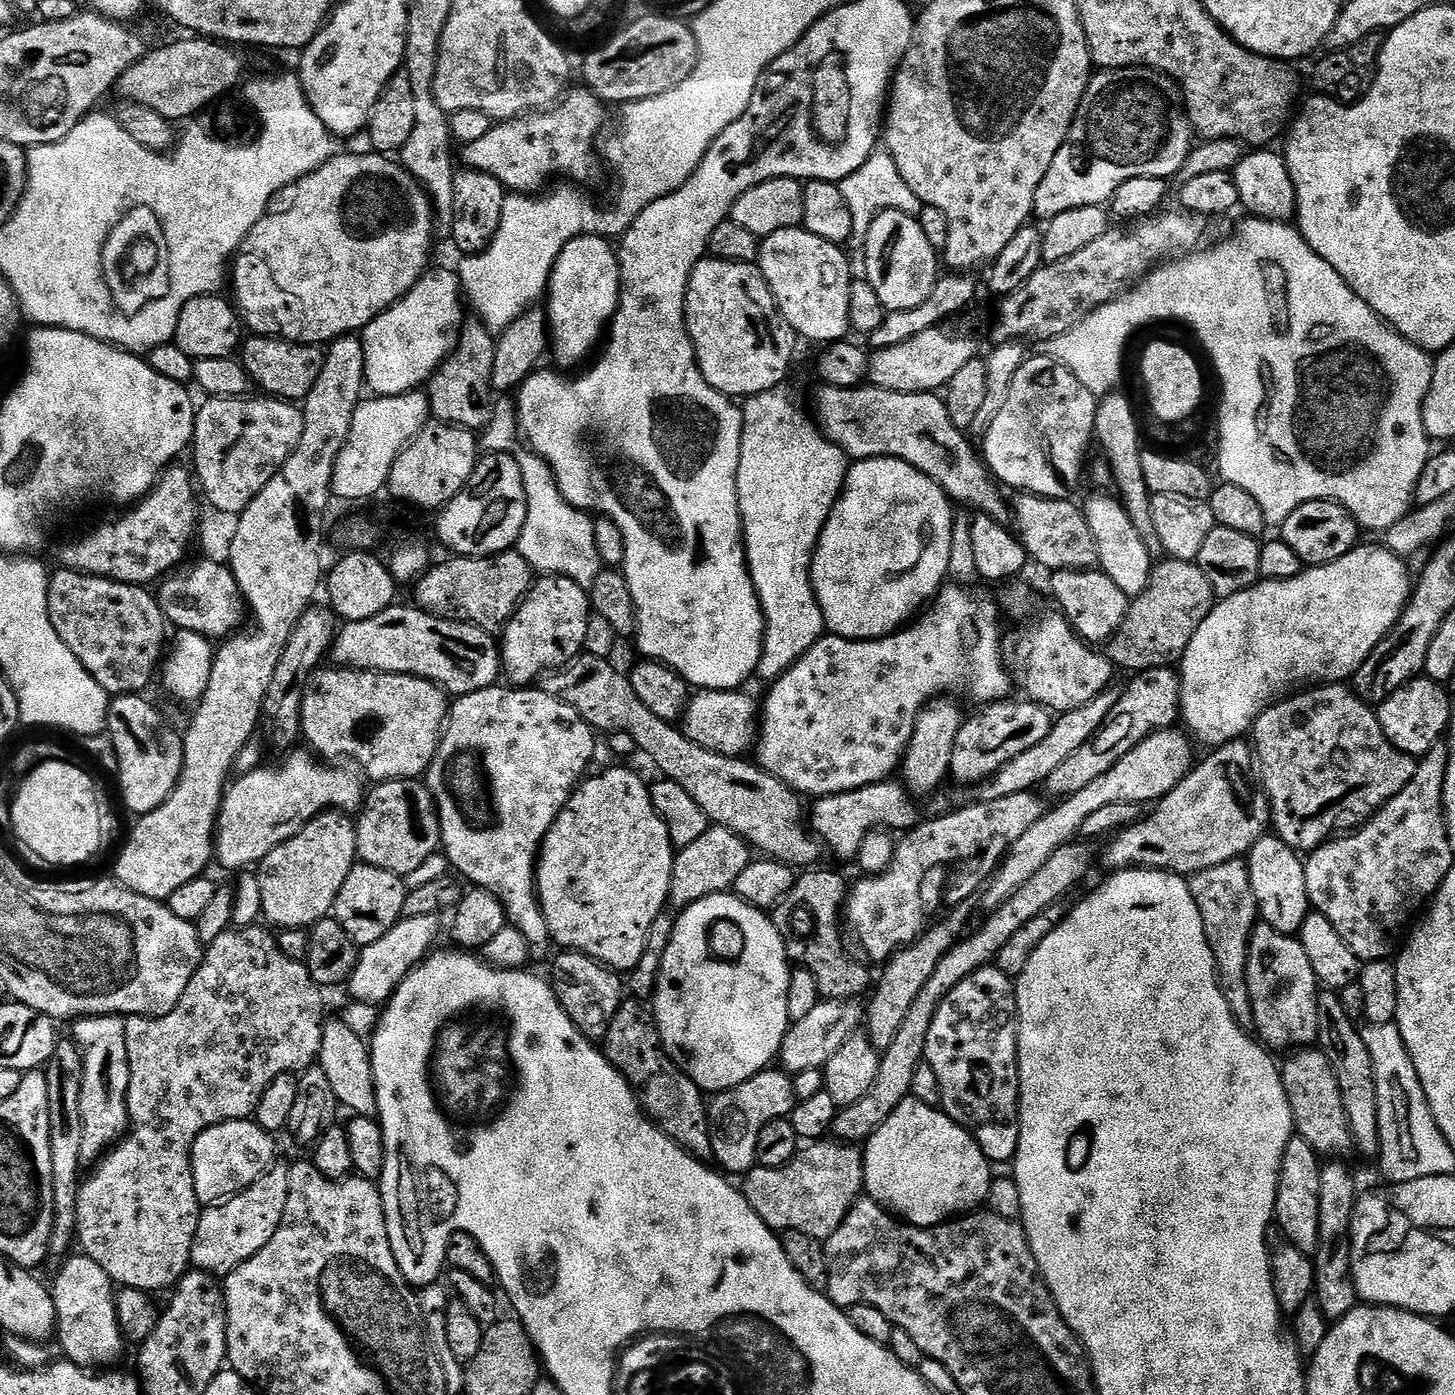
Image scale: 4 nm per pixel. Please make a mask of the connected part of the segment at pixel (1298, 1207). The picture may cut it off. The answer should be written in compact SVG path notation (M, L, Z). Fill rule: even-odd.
M1293 1135L1292 1141L1282 1154L1274 1220L1277 1225L1280 1223L1280 1228L1284 1231L1283 1239L1287 1243L1298 1246L1298 1250L1309 1254L1315 1253L1318 1246L1318 1214L1320 1213L1318 1186L1321 1167L1321 1157L1312 1149L1310 1142Z

